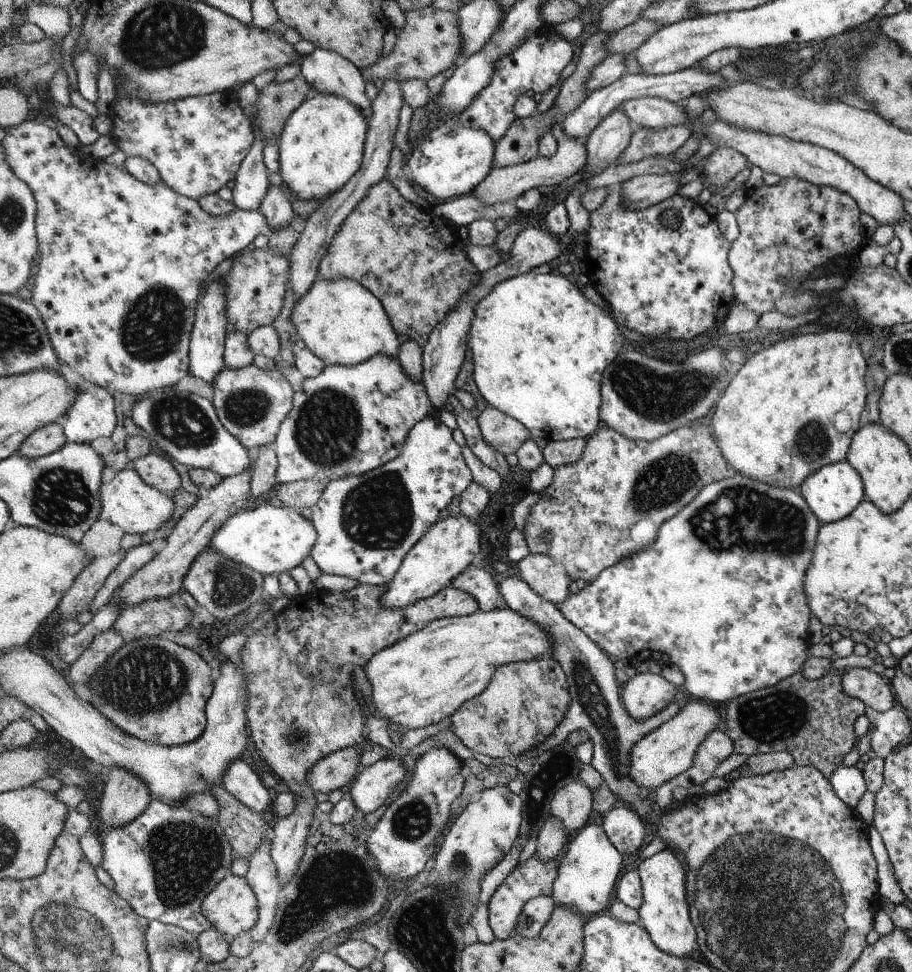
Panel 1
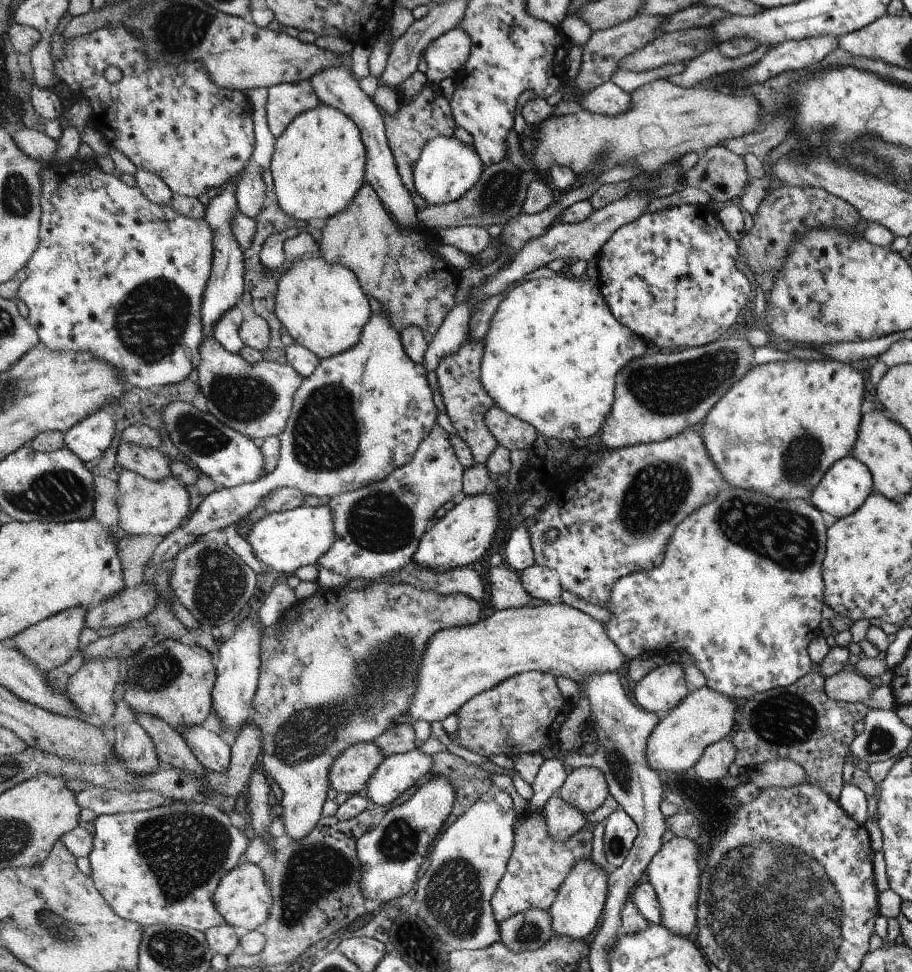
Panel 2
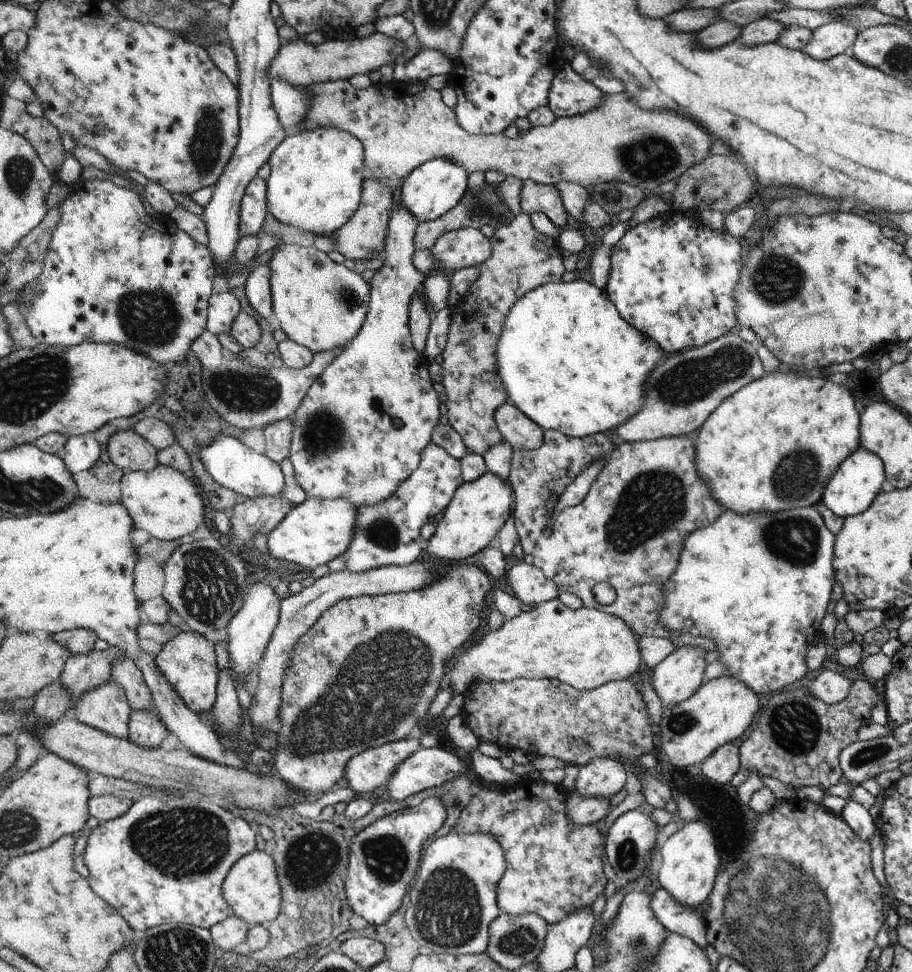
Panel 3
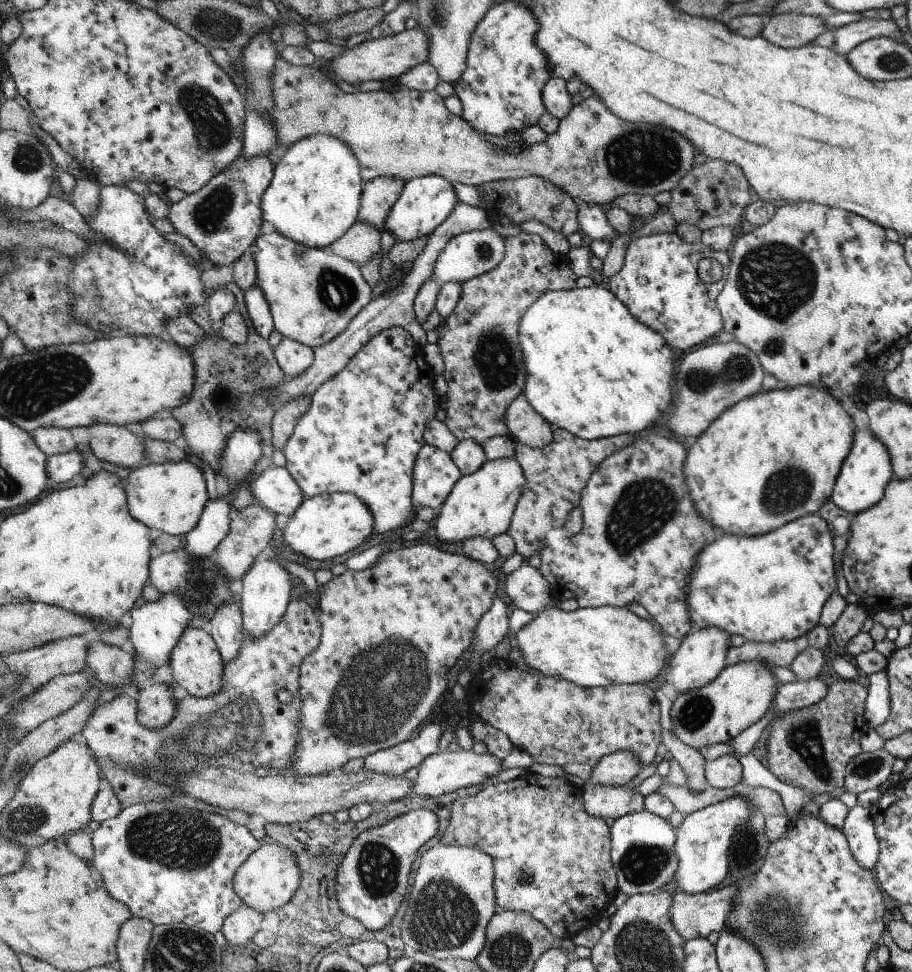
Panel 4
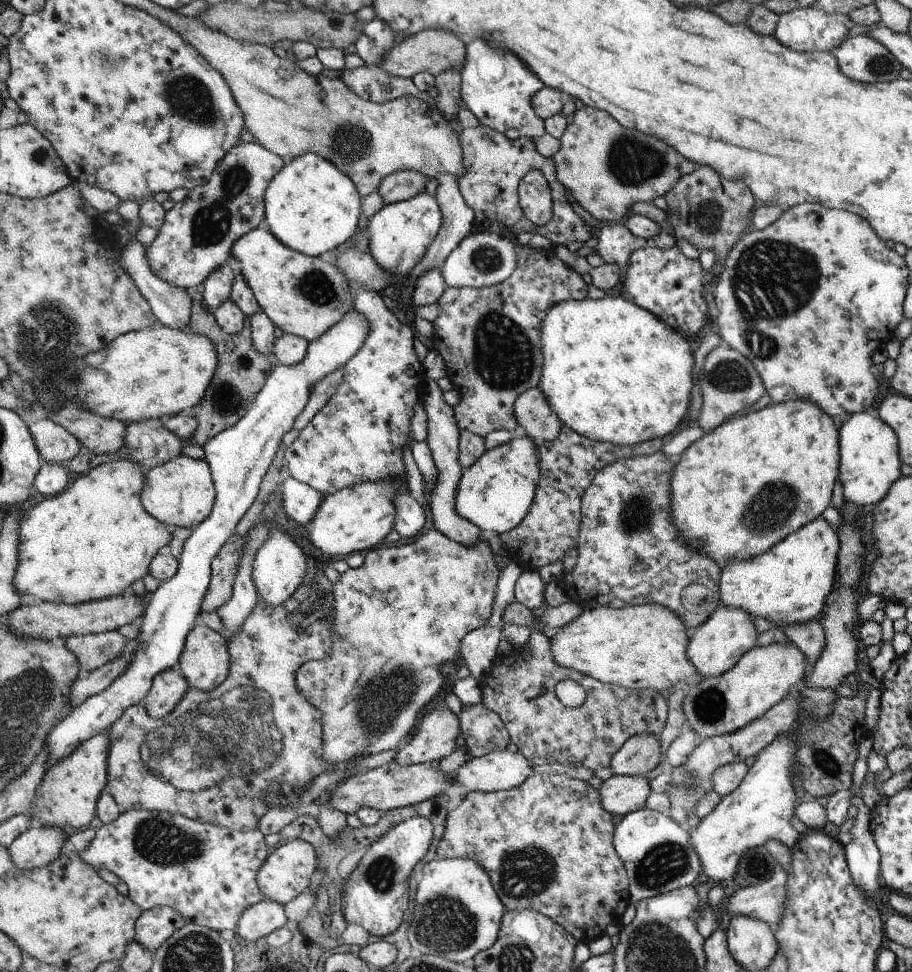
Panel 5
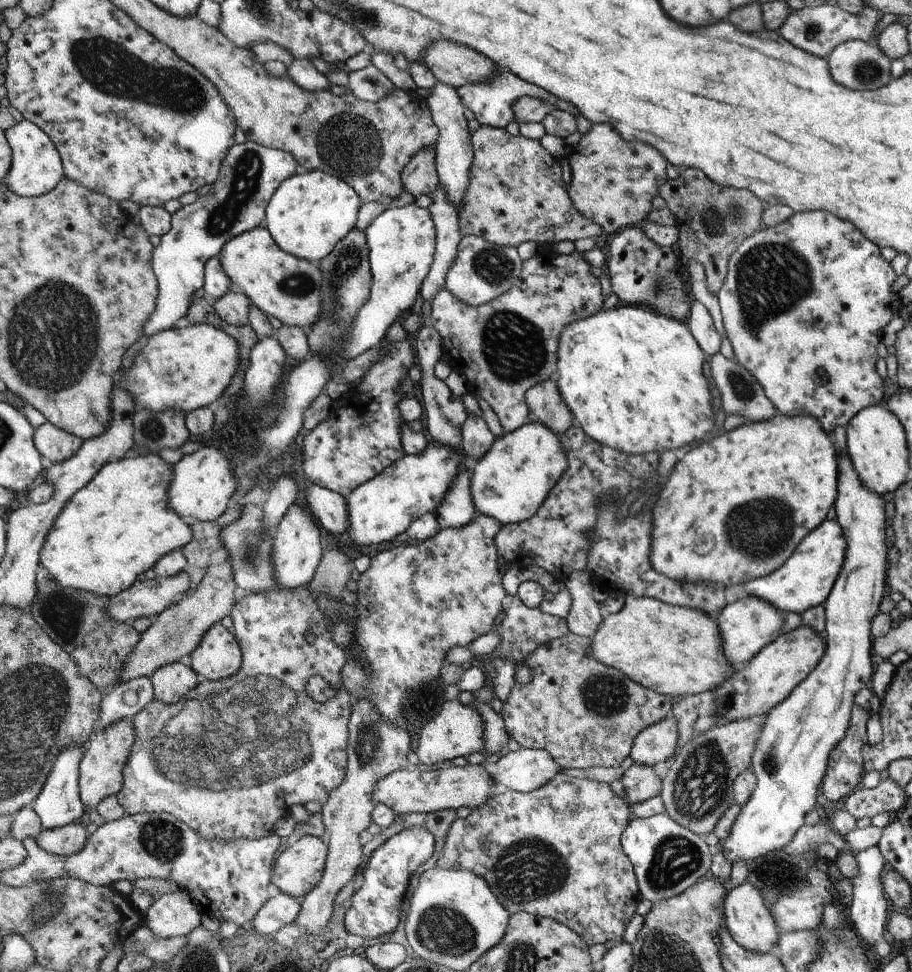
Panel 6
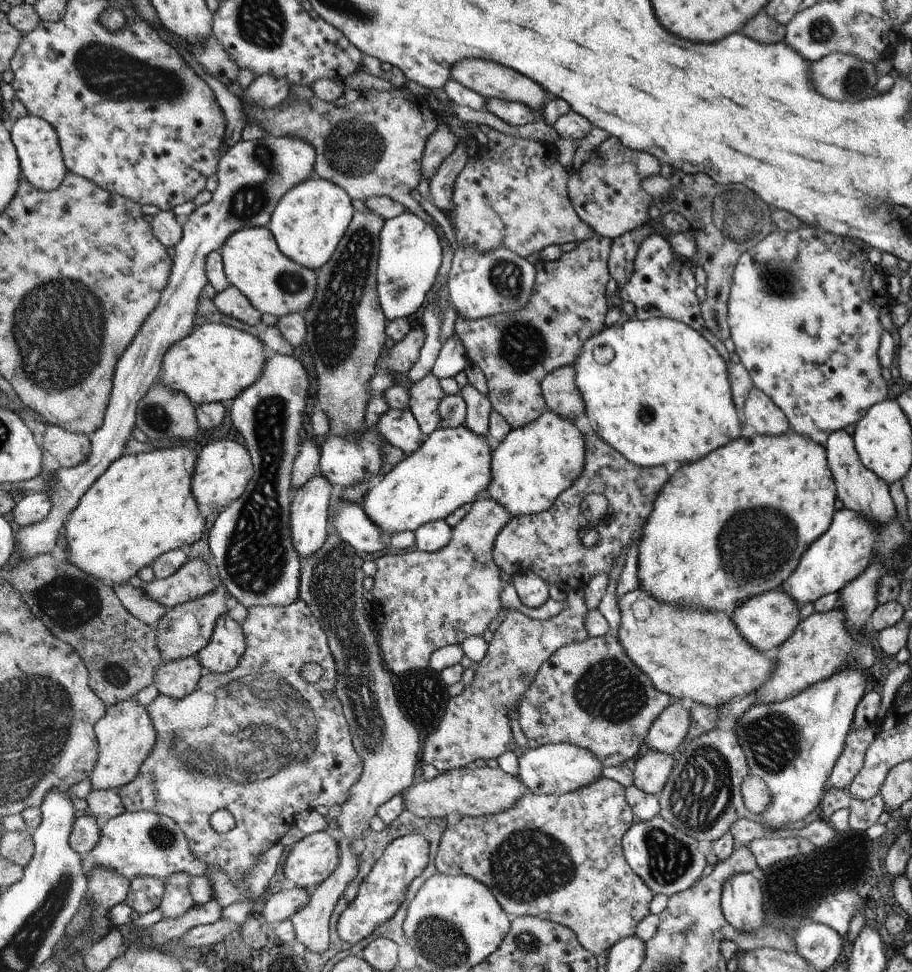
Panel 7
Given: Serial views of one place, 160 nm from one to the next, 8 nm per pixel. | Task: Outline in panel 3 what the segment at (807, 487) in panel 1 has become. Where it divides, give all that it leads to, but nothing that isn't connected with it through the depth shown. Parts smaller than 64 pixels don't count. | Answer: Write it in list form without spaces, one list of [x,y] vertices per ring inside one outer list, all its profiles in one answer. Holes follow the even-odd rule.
[[[858,447],[834,474],[821,501],[842,518],[852,517],[870,508],[874,500],[886,488],[886,470],[882,458],[874,451]]]

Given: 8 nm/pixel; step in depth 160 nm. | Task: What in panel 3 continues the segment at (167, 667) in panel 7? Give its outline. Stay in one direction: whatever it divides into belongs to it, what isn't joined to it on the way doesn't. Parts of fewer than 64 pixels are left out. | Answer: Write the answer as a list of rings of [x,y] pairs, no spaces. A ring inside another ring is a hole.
[[[143,710],[132,712],[128,740],[133,743],[141,747],[158,747],[169,733],[157,712]]]

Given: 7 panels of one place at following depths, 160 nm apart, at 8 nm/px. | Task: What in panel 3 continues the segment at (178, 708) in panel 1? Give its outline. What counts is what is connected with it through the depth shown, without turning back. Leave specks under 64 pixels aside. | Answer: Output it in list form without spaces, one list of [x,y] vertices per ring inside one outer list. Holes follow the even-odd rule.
[[[180,630],[176,637],[164,644],[160,654],[155,658],[155,663],[191,711],[196,714],[210,712],[215,705],[216,684],[219,684],[218,666],[212,642],[208,642],[203,634]]]

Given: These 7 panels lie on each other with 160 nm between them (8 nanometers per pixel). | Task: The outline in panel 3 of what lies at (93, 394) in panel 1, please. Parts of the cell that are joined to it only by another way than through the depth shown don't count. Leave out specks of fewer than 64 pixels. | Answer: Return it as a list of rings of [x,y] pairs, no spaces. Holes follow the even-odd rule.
[[[84,433],[68,437],[63,454],[60,456],[68,472],[73,474],[88,471],[102,454],[100,443],[94,438],[93,433]]]

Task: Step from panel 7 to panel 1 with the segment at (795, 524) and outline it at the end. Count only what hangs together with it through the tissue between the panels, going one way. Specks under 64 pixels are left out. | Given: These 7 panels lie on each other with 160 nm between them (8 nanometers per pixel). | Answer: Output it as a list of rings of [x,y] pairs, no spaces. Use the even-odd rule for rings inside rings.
[[[833,328],[835,330],[825,330],[824,332],[820,332],[820,334],[804,334],[798,337],[792,337],[788,338],[788,340],[780,341],[776,343],[776,346],[772,345],[772,348],[764,348],[761,352],[758,352],[757,354],[754,353],[754,356],[752,356],[743,366],[737,366],[736,368],[736,376],[733,378],[730,386],[727,387],[727,390],[724,394],[722,394],[722,397],[720,400],[718,400],[716,404],[716,409],[714,410],[714,414],[711,414],[709,416],[709,428],[713,433],[713,437],[715,442],[718,445],[718,448],[721,450],[721,455],[725,459],[736,472],[740,473],[742,476],[746,476],[748,478],[754,479],[754,480],[760,480],[760,482],[766,482],[766,484],[770,484],[770,486],[780,486],[780,488],[784,489],[793,489],[797,486],[802,486],[804,482],[806,481],[806,478],[808,478],[810,475],[817,472],[817,470],[820,470],[823,466],[834,464],[838,461],[843,461],[847,458],[847,454],[849,452],[849,446],[853,442],[852,436],[856,436],[858,428],[860,428],[860,414],[864,412],[864,408],[866,408],[866,396],[868,396],[868,392],[866,392],[866,382],[864,382],[864,372],[866,372],[866,360],[864,360],[864,356],[862,356],[862,350],[860,350],[860,344],[856,344],[854,342],[854,338],[850,336],[850,331],[838,331],[836,328]]]

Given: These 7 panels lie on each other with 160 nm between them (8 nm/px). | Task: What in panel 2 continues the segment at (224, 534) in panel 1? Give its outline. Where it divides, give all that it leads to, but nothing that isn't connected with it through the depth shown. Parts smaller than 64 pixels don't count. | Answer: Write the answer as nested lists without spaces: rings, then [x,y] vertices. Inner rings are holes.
[[[328,504],[314,507],[302,505],[286,512],[266,514],[262,520],[253,524],[252,532],[245,539],[251,544],[253,553],[258,560],[262,560],[276,572],[294,574],[303,566],[317,564],[318,560],[333,548],[337,540],[335,514]]]

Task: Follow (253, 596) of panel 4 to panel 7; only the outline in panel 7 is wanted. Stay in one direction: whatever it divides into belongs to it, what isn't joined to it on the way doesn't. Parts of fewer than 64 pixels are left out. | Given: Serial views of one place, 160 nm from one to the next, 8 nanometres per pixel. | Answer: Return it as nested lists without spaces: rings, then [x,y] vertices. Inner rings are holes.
[[[316,472],[292,496],[291,537],[302,561],[325,544],[330,494],[332,483]]]

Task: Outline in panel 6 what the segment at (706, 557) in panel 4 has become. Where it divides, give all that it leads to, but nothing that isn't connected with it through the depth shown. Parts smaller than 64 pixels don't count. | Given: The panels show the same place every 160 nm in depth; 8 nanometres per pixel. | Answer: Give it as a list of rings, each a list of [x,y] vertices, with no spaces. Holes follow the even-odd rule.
[[[826,519],[800,542],[800,546],[793,556],[780,569],[776,569],[766,577],[743,584],[752,592],[752,595],[772,603],[784,614],[788,612],[804,613],[805,610],[824,604],[828,600],[829,594],[833,590],[832,586],[836,584],[837,578],[842,574],[846,554],[847,538],[846,534],[843,534],[841,524],[836,519]]]

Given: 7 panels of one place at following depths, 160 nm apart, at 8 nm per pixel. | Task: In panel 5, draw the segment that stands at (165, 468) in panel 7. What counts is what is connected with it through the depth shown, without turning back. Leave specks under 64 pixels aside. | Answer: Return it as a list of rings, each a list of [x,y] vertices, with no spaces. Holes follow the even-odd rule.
[[[130,458],[120,459],[93,468],[72,486],[29,511],[22,521],[21,565],[16,579],[21,593],[34,595],[44,602],[77,605],[129,592],[133,582],[148,574],[148,566],[158,550],[173,540],[168,526],[143,507],[145,486],[142,467]]]

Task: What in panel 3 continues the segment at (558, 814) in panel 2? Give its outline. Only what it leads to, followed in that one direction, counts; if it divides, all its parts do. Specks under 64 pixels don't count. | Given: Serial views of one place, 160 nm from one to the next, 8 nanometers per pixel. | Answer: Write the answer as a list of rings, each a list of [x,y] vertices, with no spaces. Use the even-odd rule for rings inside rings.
[[[568,793],[567,817],[579,825],[602,823],[612,811],[610,801],[602,797],[584,797],[578,793]]]

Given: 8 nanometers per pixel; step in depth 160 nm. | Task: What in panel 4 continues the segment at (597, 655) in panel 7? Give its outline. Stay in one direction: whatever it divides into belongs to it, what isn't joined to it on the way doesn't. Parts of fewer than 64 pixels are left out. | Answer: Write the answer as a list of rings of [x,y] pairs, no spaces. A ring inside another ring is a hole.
[[[496,658],[489,668],[480,670],[468,685],[468,710],[470,719],[480,719],[505,732],[514,747],[525,750],[536,763],[564,764],[588,763],[594,768],[602,757],[621,751],[634,751],[643,766],[655,760],[662,726],[660,706],[656,694],[646,683],[633,685],[608,685],[605,687],[581,687],[569,680],[558,680],[550,675],[535,676],[518,669],[508,659]]]

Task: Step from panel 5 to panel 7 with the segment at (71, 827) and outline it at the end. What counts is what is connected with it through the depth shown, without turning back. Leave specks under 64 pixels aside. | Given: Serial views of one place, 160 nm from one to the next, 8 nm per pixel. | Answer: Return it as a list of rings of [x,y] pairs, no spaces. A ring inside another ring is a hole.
[[[136,699],[117,702],[108,707],[108,712],[96,724],[99,752],[97,764],[89,778],[94,789],[117,789],[134,782],[140,768],[157,742],[157,730],[149,717],[146,706]]]

